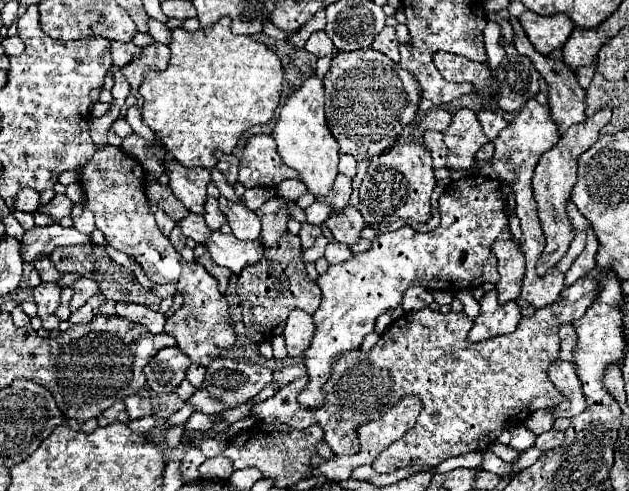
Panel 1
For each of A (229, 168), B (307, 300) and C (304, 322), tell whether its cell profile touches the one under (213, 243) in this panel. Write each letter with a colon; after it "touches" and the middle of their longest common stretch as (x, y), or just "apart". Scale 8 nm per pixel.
A: apart
B: touches (252, 263)
C: apart

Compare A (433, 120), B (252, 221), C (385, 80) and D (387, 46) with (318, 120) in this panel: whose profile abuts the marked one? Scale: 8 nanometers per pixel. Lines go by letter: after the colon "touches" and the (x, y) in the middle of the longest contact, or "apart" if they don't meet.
A: apart
B: apart
C: touches (326, 121)
D: apart

